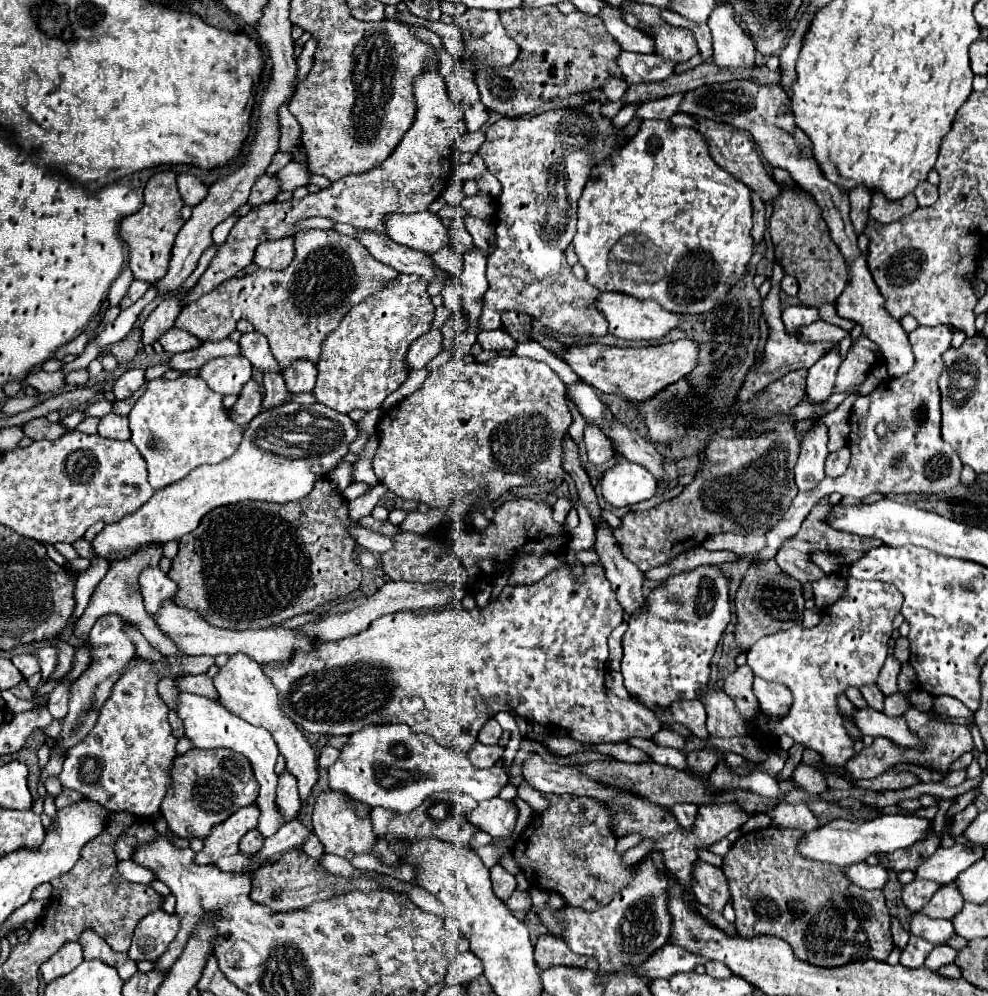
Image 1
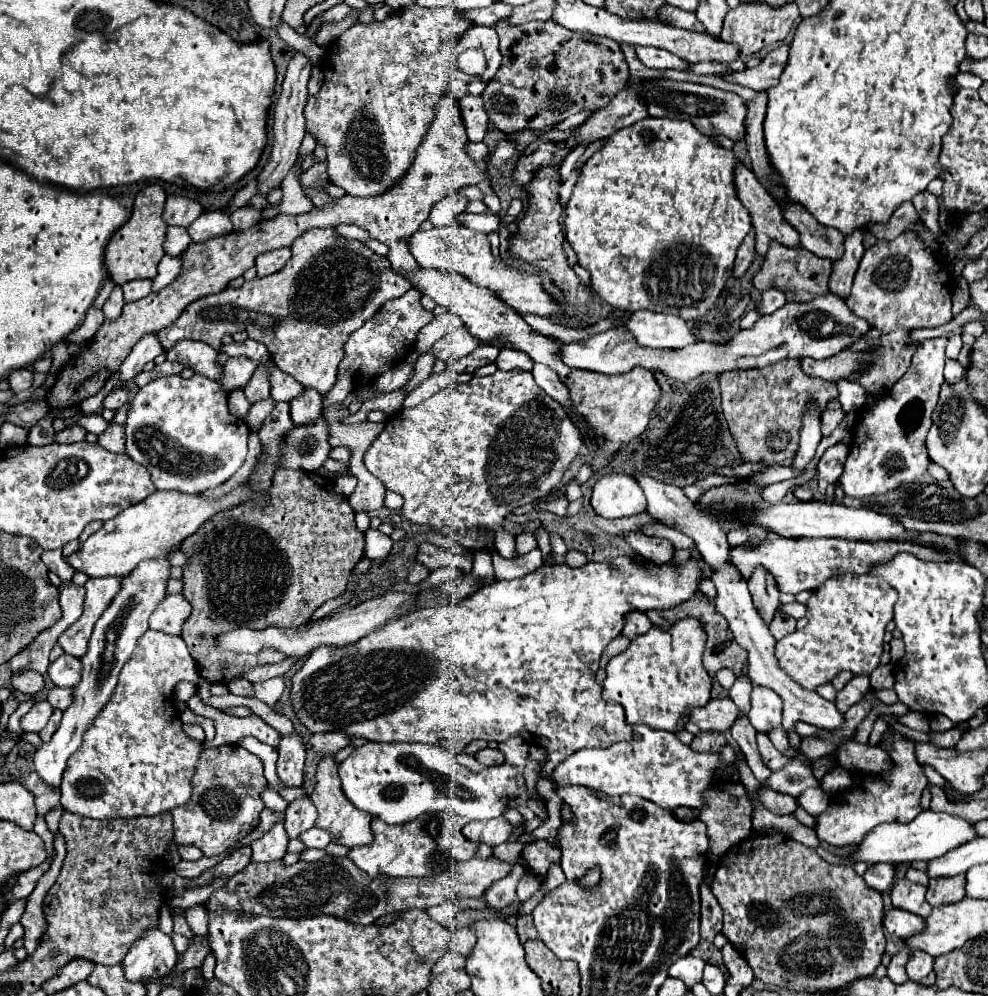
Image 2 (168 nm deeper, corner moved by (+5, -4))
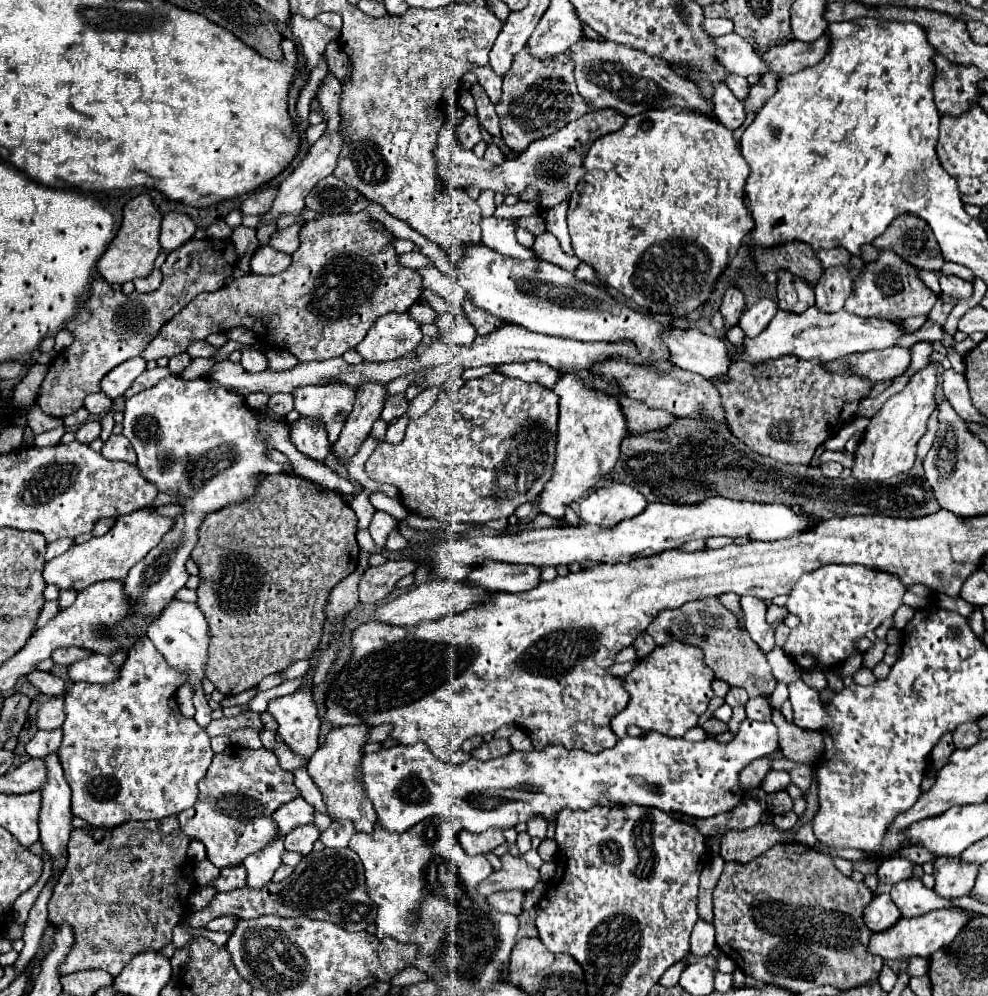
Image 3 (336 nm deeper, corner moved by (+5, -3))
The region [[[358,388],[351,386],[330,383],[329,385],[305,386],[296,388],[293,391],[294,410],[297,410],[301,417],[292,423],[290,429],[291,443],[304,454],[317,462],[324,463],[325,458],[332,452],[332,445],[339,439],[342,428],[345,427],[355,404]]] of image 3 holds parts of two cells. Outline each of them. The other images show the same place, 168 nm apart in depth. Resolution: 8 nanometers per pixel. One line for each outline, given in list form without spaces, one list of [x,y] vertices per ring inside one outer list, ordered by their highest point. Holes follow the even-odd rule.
[[[338,383],[296,388],[292,393],[294,410],[301,417],[322,422],[327,429],[328,440],[333,445],[354,408],[357,390]]]
[[[299,417],[295,423],[292,423],[292,429],[289,431],[291,443],[306,458],[324,463],[325,458],[332,452],[327,429],[325,429],[322,422]]]

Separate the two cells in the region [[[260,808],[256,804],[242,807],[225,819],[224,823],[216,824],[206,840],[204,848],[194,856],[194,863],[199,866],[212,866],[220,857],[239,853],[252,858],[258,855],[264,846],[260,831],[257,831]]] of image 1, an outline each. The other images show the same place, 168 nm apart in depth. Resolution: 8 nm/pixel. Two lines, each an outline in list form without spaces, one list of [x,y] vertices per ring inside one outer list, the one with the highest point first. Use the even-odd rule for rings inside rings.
[[[256,804],[242,807],[225,819],[224,823],[216,824],[206,840],[204,848],[194,856],[194,863],[199,866],[212,866],[220,857],[239,853],[239,843],[250,830],[257,830],[260,808]]]
[[[250,830],[248,834],[244,835],[239,843],[239,852],[244,856],[251,856],[252,858],[258,855],[260,848],[264,846],[264,840],[260,831]]]

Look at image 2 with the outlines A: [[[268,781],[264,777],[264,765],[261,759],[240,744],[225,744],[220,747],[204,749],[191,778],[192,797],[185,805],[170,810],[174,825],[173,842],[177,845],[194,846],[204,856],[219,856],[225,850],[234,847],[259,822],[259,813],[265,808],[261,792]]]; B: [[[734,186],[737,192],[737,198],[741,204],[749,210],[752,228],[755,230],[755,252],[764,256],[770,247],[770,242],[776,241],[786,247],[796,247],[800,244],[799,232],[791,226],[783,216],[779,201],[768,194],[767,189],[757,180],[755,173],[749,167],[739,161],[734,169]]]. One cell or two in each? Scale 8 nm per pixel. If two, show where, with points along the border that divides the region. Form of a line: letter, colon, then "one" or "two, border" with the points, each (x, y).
A: one
B: one

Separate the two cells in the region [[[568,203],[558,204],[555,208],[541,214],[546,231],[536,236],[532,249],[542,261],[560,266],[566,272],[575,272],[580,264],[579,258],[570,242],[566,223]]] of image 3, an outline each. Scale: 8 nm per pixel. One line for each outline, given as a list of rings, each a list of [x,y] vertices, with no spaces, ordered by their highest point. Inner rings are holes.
[[[568,203],[558,204],[555,208],[547,210],[541,214],[543,222],[545,222],[546,231],[553,234],[559,245],[561,245],[561,250],[567,255],[575,255],[573,247],[570,242],[570,235],[568,231],[568,226],[566,223],[566,212],[568,209]]]
[[[547,231],[536,236],[532,249],[536,251],[542,261],[560,266],[566,272],[574,273],[580,264],[577,256],[563,253],[557,238]]]

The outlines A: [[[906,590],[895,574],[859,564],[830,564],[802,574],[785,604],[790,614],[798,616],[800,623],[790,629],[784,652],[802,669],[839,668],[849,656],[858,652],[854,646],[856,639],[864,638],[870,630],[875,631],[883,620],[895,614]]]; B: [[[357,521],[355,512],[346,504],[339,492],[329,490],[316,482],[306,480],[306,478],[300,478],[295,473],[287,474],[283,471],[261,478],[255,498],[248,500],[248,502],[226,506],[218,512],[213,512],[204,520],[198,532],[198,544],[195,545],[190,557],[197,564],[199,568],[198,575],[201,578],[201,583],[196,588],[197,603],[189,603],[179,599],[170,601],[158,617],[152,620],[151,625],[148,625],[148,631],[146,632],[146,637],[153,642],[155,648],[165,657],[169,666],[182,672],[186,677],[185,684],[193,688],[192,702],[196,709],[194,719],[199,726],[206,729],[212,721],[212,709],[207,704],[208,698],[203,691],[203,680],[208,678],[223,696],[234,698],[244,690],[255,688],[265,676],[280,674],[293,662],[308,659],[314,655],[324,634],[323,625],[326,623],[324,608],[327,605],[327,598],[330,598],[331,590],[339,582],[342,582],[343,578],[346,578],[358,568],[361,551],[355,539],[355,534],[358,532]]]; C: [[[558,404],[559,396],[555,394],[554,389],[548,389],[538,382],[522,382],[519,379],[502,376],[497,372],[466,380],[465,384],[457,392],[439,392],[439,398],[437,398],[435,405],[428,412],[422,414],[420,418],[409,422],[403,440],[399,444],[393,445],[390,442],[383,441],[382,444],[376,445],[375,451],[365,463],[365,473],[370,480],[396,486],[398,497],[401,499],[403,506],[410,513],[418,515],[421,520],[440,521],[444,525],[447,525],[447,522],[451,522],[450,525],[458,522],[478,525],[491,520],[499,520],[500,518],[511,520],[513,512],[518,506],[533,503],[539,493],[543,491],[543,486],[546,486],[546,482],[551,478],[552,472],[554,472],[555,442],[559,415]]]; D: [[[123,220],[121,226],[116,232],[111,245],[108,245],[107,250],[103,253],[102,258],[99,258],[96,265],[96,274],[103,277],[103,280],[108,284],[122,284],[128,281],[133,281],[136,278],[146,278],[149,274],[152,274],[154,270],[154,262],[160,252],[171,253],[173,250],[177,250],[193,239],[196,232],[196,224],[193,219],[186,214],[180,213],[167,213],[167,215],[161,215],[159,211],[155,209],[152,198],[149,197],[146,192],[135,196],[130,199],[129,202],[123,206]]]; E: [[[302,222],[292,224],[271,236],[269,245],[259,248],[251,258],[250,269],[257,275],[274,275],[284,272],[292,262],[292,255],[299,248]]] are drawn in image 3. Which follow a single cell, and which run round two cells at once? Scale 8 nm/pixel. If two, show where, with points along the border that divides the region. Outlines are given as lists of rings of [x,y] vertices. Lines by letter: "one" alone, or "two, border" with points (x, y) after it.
A: one
B: two, border (196, 603), (196, 606), (204, 615), (209, 630), (208, 661), (205, 669), (207, 677)
C: one
D: two, border (162, 215), (158, 237), (160, 251)
E: two, border (269, 245), (280, 251), (291, 255)

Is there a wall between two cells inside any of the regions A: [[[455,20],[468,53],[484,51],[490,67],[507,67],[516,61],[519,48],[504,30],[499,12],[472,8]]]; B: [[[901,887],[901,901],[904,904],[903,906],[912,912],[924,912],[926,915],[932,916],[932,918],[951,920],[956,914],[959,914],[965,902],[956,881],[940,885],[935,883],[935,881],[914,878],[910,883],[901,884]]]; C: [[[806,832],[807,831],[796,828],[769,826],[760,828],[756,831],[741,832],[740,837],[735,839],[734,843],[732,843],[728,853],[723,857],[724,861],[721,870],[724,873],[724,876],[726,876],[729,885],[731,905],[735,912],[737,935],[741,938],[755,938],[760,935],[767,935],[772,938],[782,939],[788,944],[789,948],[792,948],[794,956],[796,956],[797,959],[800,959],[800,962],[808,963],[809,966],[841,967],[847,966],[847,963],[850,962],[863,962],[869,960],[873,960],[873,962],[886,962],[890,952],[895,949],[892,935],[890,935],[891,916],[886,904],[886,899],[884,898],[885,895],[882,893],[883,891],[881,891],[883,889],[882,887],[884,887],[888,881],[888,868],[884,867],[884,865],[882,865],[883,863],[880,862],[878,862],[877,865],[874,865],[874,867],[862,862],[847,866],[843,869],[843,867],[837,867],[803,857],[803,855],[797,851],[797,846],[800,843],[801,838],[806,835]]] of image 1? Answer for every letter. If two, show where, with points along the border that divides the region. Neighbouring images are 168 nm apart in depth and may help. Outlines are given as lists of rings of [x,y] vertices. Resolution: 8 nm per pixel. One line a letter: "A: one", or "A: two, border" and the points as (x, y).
A: one
B: two, border (941, 885), (921, 908), (922, 911)
C: two, border (844, 869), (844, 873), (858, 886), (880, 890)

